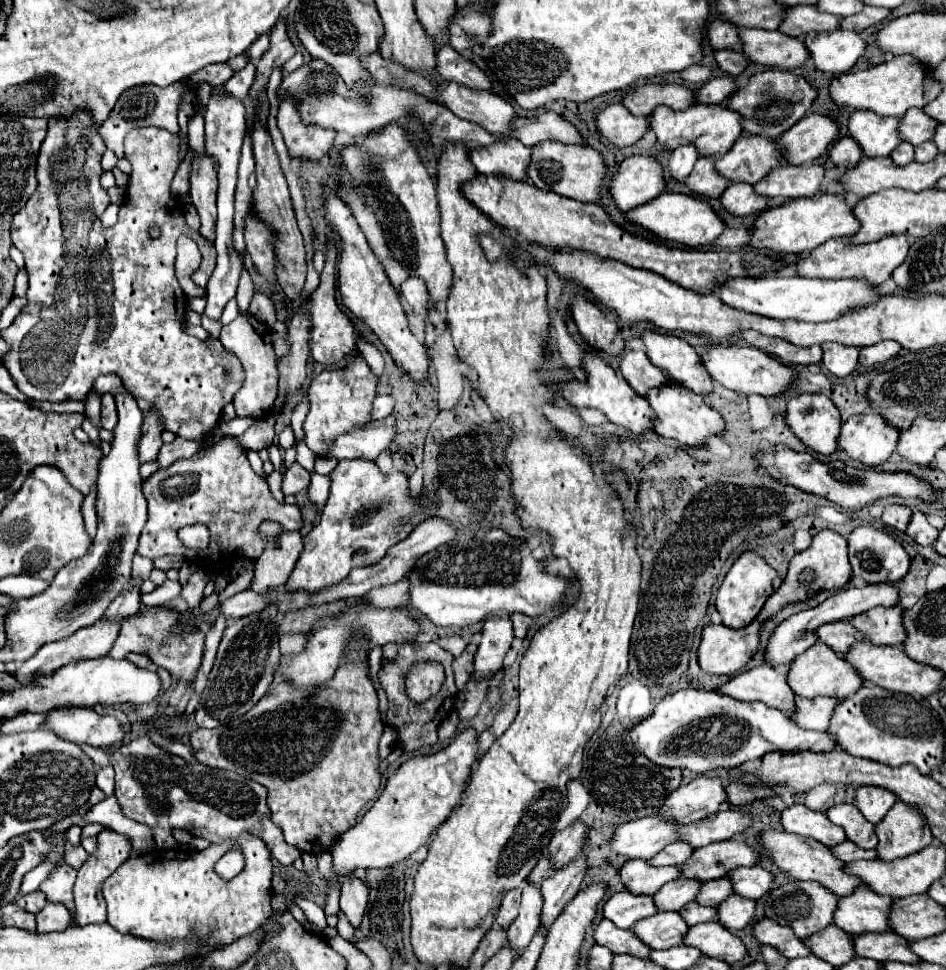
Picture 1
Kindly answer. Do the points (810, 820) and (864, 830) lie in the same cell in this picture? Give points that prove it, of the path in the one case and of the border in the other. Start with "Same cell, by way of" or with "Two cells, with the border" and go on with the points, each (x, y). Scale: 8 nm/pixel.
Two cells, with the border (825, 812), (832, 823), (841, 825), (844, 828), (847, 840)

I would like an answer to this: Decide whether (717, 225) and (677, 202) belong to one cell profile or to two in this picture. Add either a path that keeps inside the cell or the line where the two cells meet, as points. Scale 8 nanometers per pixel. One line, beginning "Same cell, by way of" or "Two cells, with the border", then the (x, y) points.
Same cell, by way of (692, 209)

